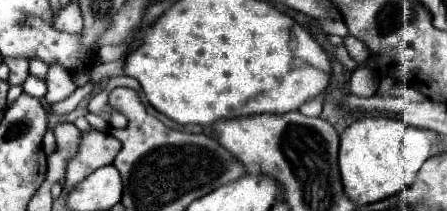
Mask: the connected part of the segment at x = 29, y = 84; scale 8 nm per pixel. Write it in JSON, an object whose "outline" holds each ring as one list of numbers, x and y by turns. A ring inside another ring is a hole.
{"outline":[[28,76,28,80,22,84,22,88,24,88,24,92,26,92,28,96,40,98,40,100,46,96,46,84,44,84,42,80,34,78,34,76]]}

